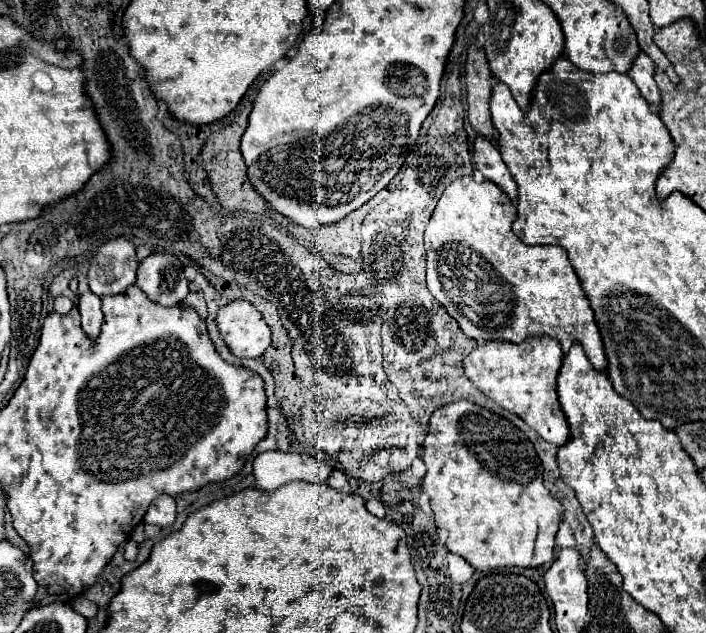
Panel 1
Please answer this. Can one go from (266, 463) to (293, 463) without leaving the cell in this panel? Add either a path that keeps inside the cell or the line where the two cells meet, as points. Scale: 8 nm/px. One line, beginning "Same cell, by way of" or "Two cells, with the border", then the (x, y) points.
Same cell, by way of (279, 462)

